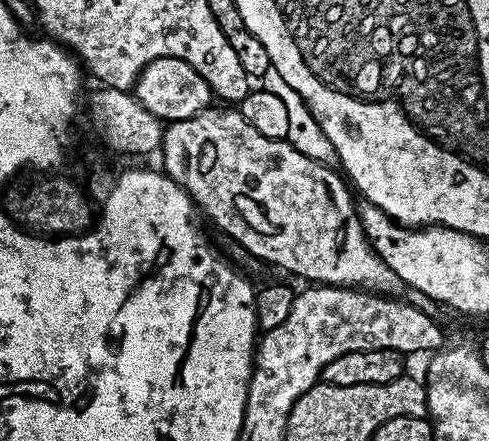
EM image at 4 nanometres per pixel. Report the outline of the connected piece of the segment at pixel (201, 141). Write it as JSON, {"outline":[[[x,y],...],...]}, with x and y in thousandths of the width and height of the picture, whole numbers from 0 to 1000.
{"outline":[[[425,245],[413,249],[403,263],[395,263],[387,272],[348,279],[335,293],[333,329],[329,333],[333,370],[329,370],[329,376],[364,422],[374,424],[382,433],[382,442],[389,444],[391,456],[399,460],[401,469],[411,472],[413,483],[417,476],[474,540],[470,544],[474,551],[495,558],[507,578],[515,576],[517,583],[532,585],[538,594],[556,594],[562,603],[581,603],[591,619],[605,621],[611,630],[630,630],[630,642],[636,644],[667,644],[671,649],[699,649],[703,653],[742,651],[773,662],[783,671],[814,676],[830,673],[832,667],[838,669],[843,664],[840,649],[828,644],[828,635],[820,635],[820,626],[812,626],[812,617],[804,617],[804,608],[796,608],[796,599],[787,599],[787,590],[779,590],[779,580],[759,560],[757,549],[751,546],[751,537],[742,524],[742,510],[734,497],[728,460],[718,460],[720,433],[714,429],[703,397],[691,383],[669,376],[661,367],[640,363],[632,354],[624,354],[624,345],[607,345],[607,336],[599,336],[593,322],[577,313],[534,308],[534,299],[526,299],[526,290],[517,290],[517,281],[509,281],[509,272],[501,272],[501,263],[493,263],[487,247],[440,247]]]}

